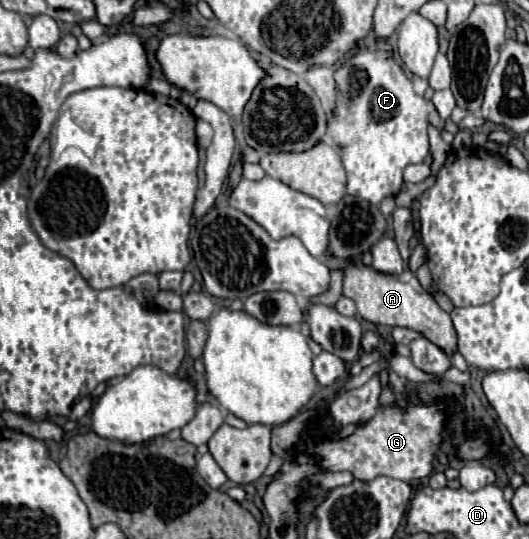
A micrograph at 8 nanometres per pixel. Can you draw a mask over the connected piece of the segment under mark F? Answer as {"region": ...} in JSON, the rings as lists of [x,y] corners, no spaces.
{"region":[[[358,50],[358,54],[346,60],[334,76],[338,84],[338,102],[334,116],[328,118],[326,138],[344,148],[342,162],[348,172],[348,194],[364,198],[372,206],[380,206],[386,196],[396,196],[400,192],[402,170],[408,164],[418,164],[428,158],[428,124],[434,124],[438,130],[442,130],[444,124],[438,114],[434,114],[434,106],[430,106],[430,100],[414,94],[410,78],[404,74],[400,64],[384,50]]]}

